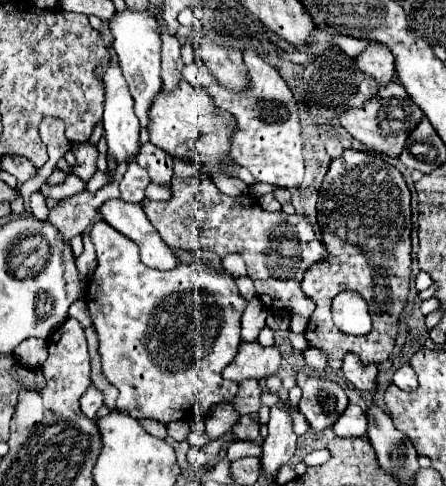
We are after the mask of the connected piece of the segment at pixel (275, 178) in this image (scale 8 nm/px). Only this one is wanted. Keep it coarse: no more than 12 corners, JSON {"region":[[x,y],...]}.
{"region":[[256,51],[248,91],[196,59],[182,75],[236,119],[234,163],[256,181],[304,179],[298,101]]}

